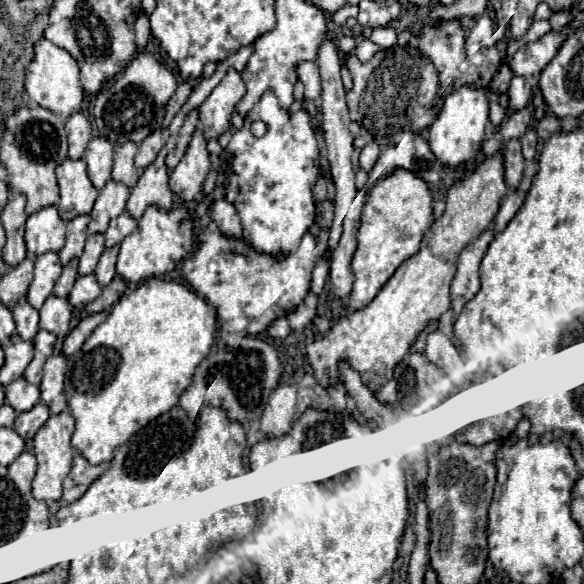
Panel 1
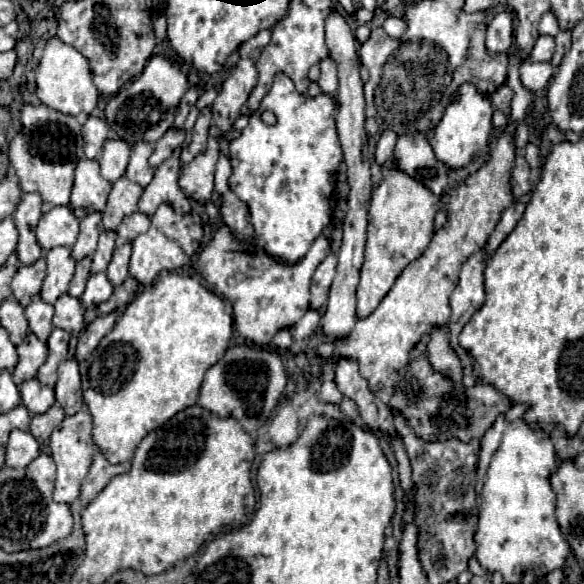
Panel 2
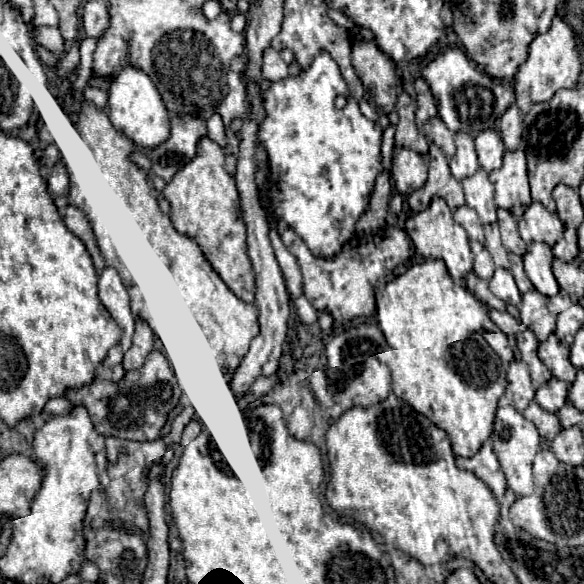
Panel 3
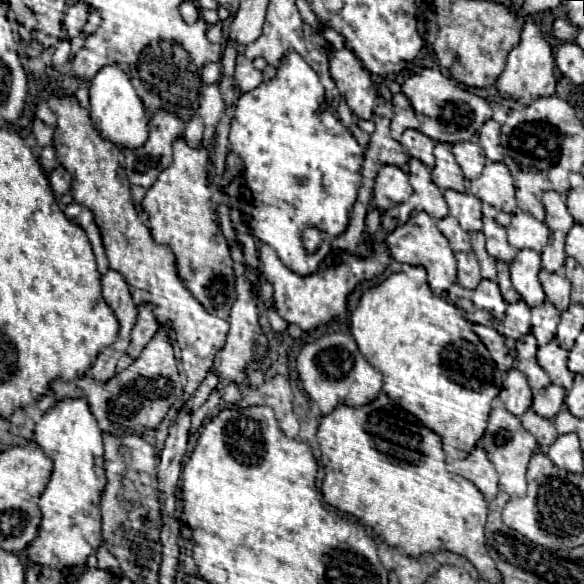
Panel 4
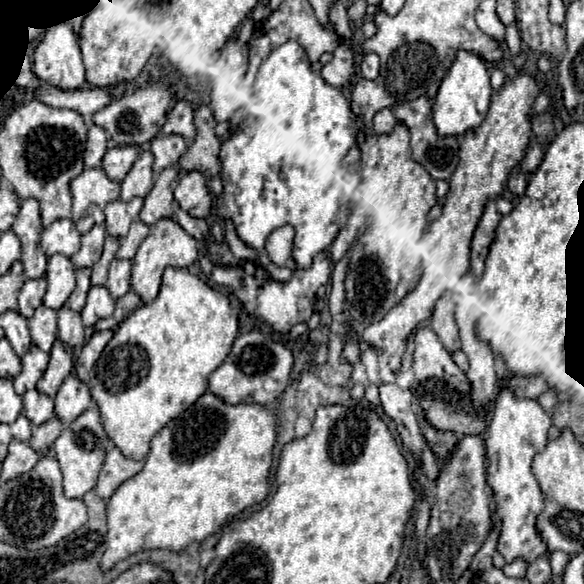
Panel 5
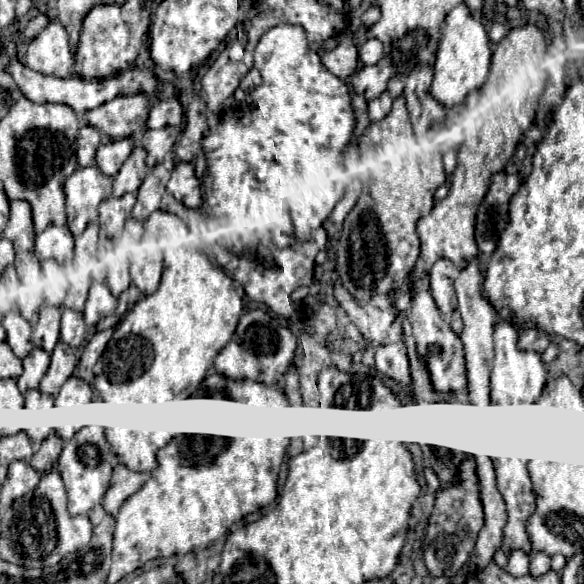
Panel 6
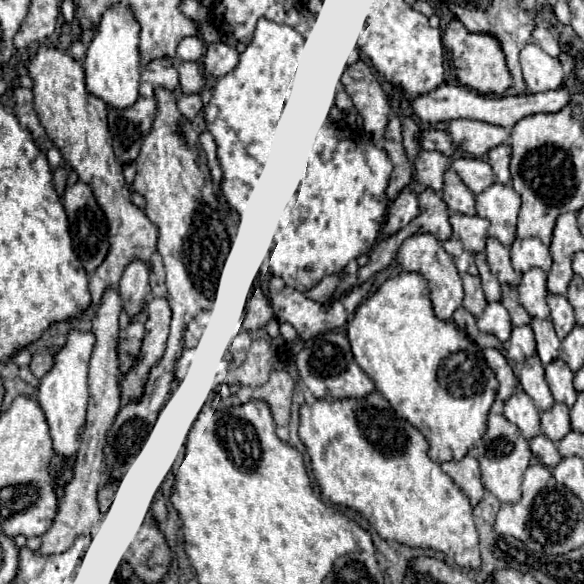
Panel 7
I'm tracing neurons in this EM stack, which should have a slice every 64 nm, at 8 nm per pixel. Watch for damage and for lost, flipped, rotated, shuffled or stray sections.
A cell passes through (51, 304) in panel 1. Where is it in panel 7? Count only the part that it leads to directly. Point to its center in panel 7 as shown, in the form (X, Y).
(521, 344)

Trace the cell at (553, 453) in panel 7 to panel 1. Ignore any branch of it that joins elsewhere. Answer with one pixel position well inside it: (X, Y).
(28, 424)

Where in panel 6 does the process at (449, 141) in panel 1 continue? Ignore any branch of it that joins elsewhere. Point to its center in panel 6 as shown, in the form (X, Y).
(462, 62)

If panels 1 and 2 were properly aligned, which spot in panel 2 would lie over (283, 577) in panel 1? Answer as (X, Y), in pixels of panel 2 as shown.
(266, 575)

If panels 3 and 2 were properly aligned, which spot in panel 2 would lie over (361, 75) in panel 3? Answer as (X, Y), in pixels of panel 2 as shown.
(246, 87)

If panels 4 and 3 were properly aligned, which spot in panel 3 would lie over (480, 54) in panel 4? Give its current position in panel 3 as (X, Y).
(508, 40)

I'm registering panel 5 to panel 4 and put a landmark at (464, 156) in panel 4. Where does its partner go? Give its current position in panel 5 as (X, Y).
(124, 160)

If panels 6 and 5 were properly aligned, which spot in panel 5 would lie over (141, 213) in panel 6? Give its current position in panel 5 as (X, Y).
(147, 221)

